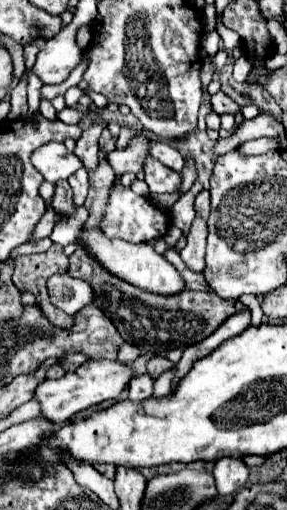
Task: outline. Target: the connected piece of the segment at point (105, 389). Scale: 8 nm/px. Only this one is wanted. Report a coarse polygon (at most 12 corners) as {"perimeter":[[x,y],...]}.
{"perimeter":[[86,361],[42,381],[34,397],[58,427],[74,413],[116,399],[130,365]]}

